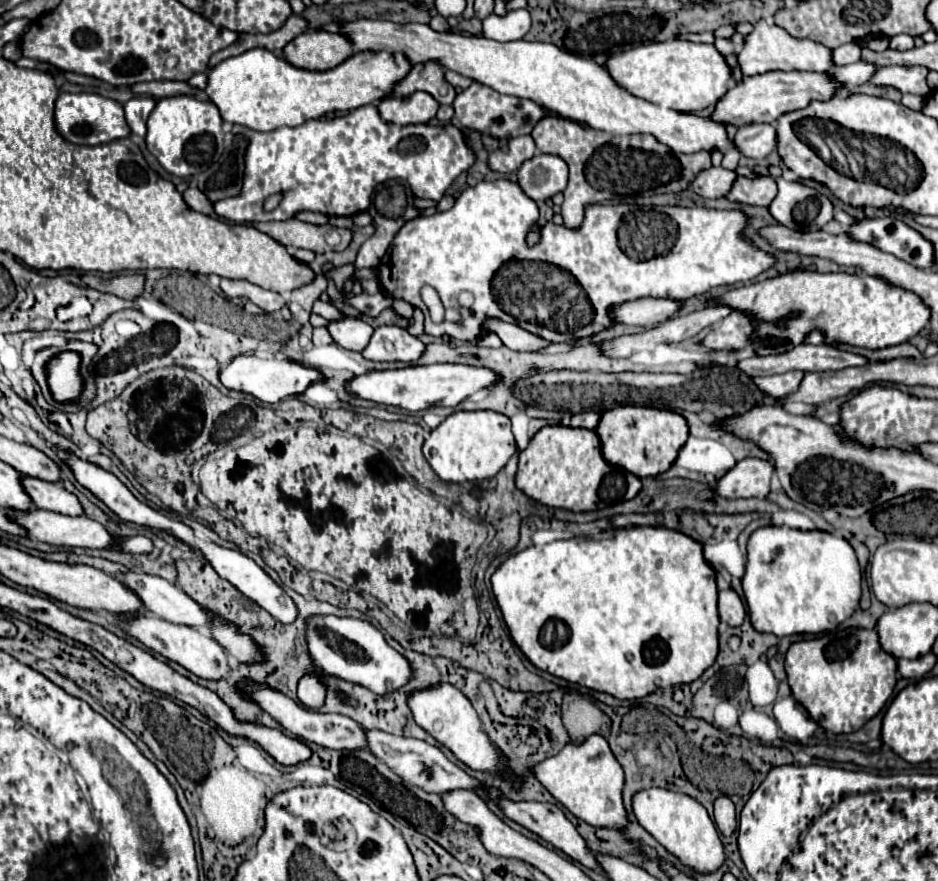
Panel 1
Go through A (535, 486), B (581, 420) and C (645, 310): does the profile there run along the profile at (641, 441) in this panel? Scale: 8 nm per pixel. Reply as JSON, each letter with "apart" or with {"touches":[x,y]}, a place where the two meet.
{"A":{"touches":[612,463]},"B":{"touches":[598,421]},"C":"apart"}

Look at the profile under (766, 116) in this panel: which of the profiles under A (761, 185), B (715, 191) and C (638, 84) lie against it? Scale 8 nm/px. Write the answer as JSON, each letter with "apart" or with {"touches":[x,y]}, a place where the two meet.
{"A":"apart","B":"apart","C":{"touches":[723,95]}}

